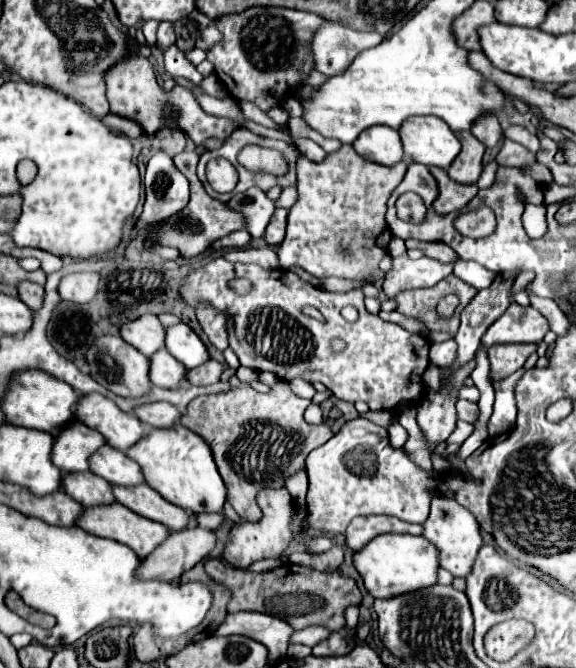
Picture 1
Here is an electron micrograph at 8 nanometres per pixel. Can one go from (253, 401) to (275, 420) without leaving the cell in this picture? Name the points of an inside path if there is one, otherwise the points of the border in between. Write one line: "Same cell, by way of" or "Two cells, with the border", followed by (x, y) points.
Same cell, by way of (257, 414)

